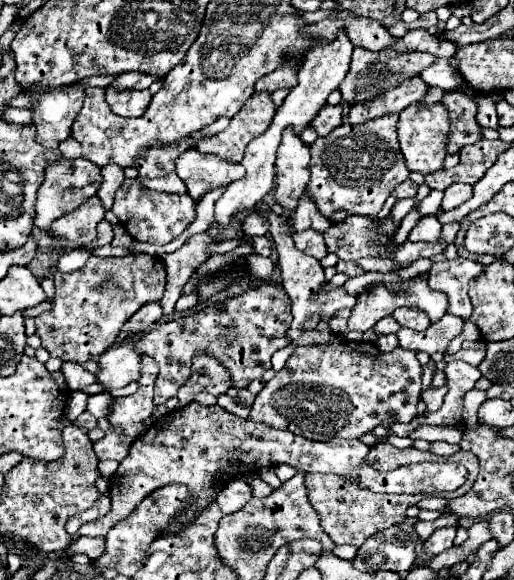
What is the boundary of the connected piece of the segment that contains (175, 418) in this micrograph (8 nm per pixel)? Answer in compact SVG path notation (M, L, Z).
M190 403L182 409L170 411L164 417L156 419L150 429L140 435L128 449L128 455L120 461L120 467L110 477L110 495L112 495L112 511L90 525L80 527L80 535L86 537L106 537L106 533L124 521L138 503L158 487L170 483L184 483L192 489L196 507L190 507L168 533L180 531L190 519L202 511L212 499L216 499L218 489L224 487L228 479L256 473L260 467L272 467L270 463L286 463L294 469L306 473L338 473L338 475L354 475L360 477L360 485L368 487L376 493L440 493L440 491L456 491L466 481L466 467L460 463L412 463L404 465L396 471L380 473L364 463L370 447L360 443L358 439L340 439L334 437L330 441L308 441L290 431L280 431L268 427L264 423L256 423L252 419L240 419L234 413L224 411L220 405L200 405Z

